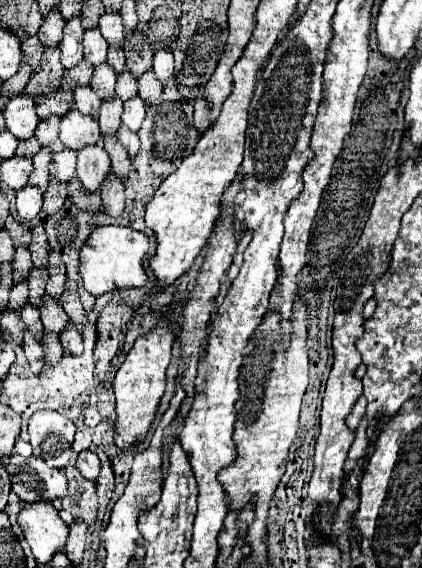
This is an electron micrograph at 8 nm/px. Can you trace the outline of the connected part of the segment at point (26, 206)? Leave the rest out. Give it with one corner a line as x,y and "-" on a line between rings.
23,187
17,193
17,215
19,215
19,219
23,223
35,219
37,213
41,211
41,203
43,203
41,191
37,191
33,187

